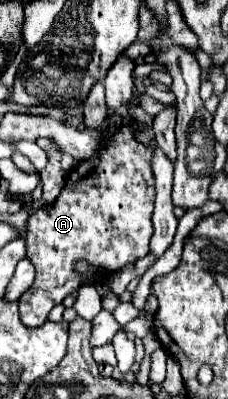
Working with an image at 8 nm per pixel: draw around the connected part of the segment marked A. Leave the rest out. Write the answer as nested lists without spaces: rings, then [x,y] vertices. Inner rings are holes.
[[[126,119],[118,133],[98,147],[92,159],[80,161],[74,171],[68,175],[66,187],[58,195],[58,199],[48,209],[38,209],[30,215],[26,225],[26,245],[28,259],[36,267],[36,281],[32,287],[20,297],[20,319],[28,327],[40,327],[46,323],[48,313],[54,305],[62,303],[74,289],[78,289],[84,281],[74,271],[74,263],[84,259],[98,269],[100,275],[110,275],[114,271],[124,269],[126,265],[138,261],[140,257],[150,253],[150,237],[152,237],[152,209],[154,209],[154,177],[150,169],[154,151],[140,145],[134,139],[134,125]]]

